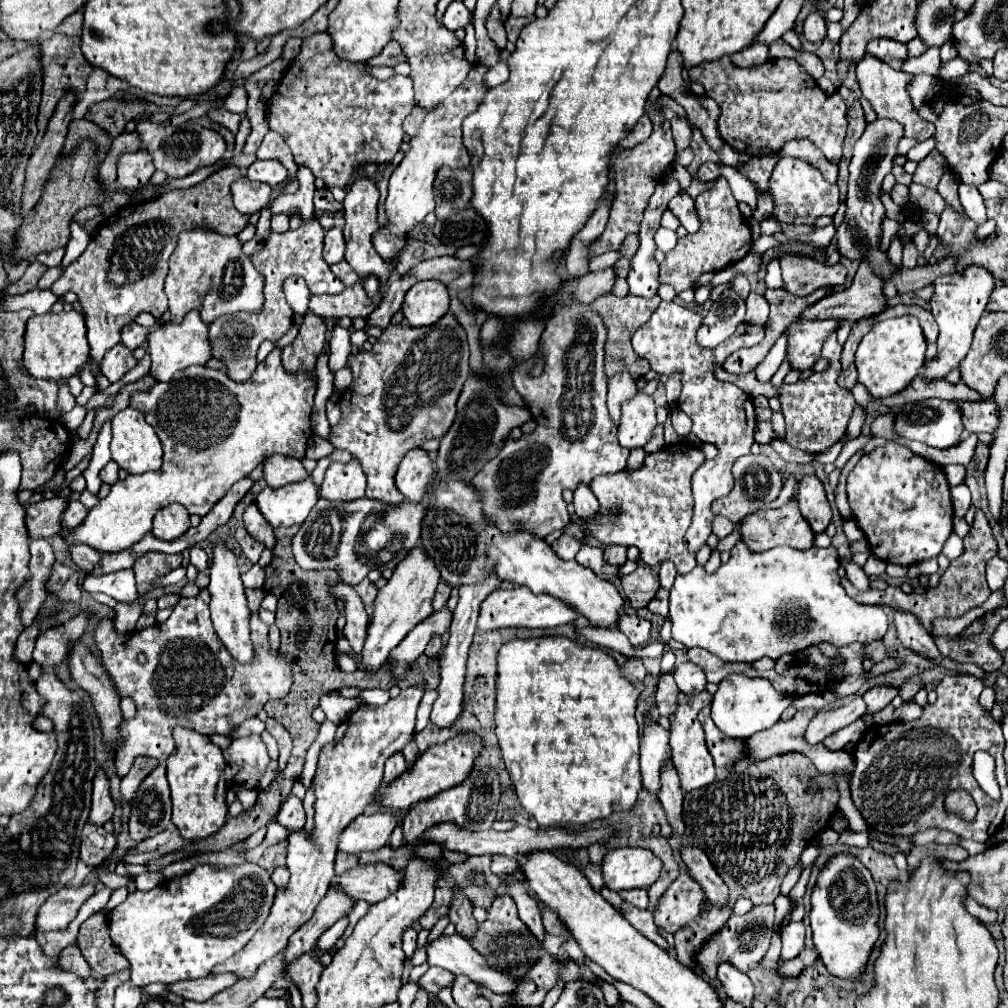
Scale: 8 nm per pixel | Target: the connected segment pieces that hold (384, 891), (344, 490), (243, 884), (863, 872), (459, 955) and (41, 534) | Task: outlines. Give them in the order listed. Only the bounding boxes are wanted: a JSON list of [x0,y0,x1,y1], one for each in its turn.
[[332,864,404,904],[320,458,366,500],[110,864,276,986],[810,852,878,978],[426,934,518,994],[26,496,70,538]]

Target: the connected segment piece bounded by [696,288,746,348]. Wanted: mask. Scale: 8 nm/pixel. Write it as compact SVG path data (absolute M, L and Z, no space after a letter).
M724 290L716 302L712 302L706 318L702 320L696 338L704 348L714 348L724 342L744 322L744 300L732 290Z

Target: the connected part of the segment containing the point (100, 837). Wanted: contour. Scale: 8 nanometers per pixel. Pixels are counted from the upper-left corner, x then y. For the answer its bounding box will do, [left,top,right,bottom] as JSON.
[80,824,116,866]

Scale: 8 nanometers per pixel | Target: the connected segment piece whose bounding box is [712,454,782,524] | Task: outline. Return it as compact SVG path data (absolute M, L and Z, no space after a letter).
M748 454L744 458L738 458L736 464L734 464L734 478L736 478L736 484L734 484L732 492L728 496L722 496L716 502L712 502L714 514L726 516L734 524L738 524L750 512L756 512L756 510L764 508L768 502L776 500L778 494L780 494L780 490L782 490L782 478L780 478L780 474L772 466L772 462L766 456L762 456L762 454L758 454L758 456Z

